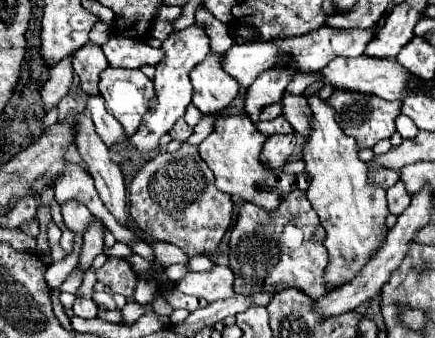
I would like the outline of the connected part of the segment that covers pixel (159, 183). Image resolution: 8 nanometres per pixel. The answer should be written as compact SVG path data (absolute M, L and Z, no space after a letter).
M183 142L177 152L159 152L137 172L129 192L129 214L149 238L175 244L193 258L211 254L219 246L233 220L233 202L215 188L213 172L201 162L197 148Z

